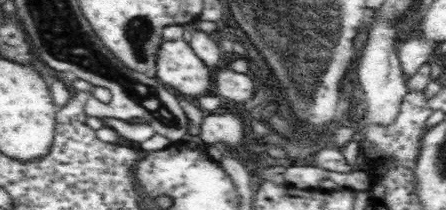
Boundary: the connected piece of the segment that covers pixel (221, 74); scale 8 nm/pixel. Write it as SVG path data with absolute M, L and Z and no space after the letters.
M222 68L218 70L218 86L215 86L216 92L228 100L225 103L246 103L254 96L254 77L246 76L236 72L231 68Z

